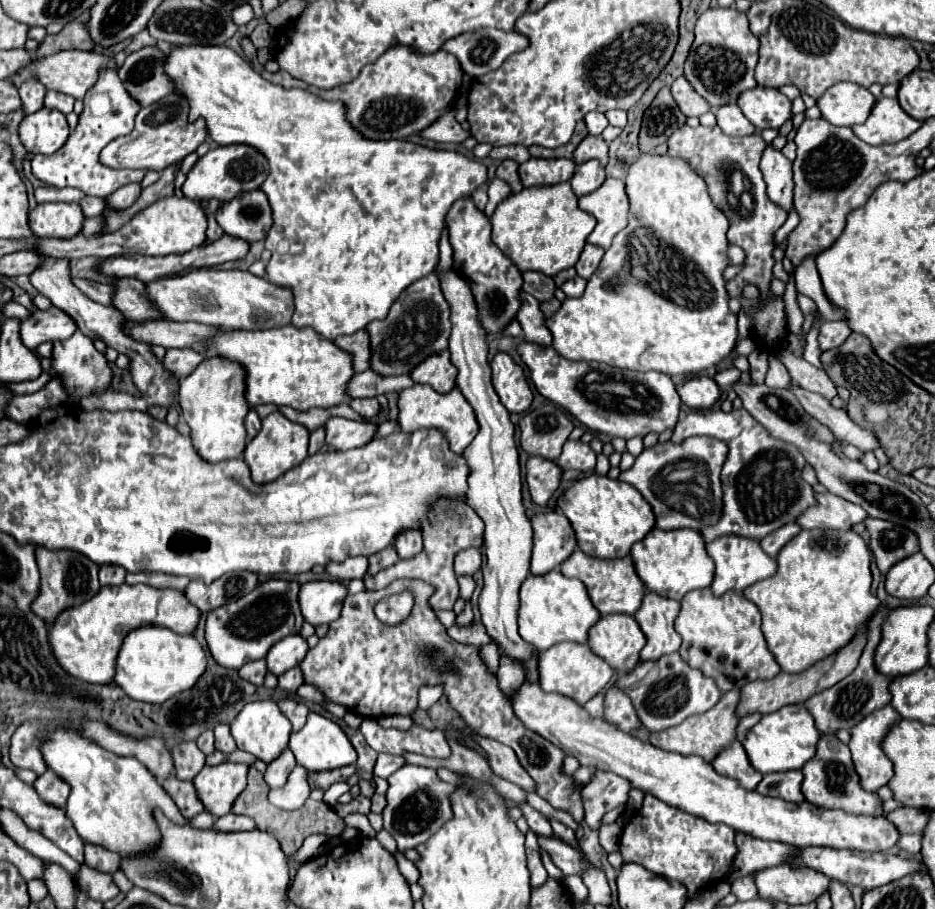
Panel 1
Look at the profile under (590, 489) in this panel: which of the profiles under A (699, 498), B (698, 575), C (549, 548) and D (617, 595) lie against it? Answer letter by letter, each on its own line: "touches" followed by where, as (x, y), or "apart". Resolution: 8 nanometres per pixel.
A: touches (642, 496)
B: touches (640, 539)
C: touches (570, 525)
D: touches (600, 558)

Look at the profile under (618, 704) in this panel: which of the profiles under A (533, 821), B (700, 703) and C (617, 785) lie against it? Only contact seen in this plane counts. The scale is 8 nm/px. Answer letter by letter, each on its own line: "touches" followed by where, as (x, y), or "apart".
A: apart
B: touches (631, 703)
C: apart

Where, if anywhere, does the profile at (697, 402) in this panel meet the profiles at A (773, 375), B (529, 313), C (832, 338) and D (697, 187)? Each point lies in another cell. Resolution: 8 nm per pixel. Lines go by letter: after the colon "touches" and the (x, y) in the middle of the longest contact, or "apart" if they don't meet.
A: apart
B: touches (678, 394)
C: apart
D: touches (688, 373)

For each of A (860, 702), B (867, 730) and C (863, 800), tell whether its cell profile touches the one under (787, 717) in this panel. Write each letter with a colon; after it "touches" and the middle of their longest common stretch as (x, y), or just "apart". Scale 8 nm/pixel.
A: touches (812, 718)
B: apart
C: touches (813, 754)

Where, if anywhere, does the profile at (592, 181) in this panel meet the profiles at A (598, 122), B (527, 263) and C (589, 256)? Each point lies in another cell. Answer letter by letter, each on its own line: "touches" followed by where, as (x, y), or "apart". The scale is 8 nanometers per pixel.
A: apart
B: touches (572, 190)
C: apart

